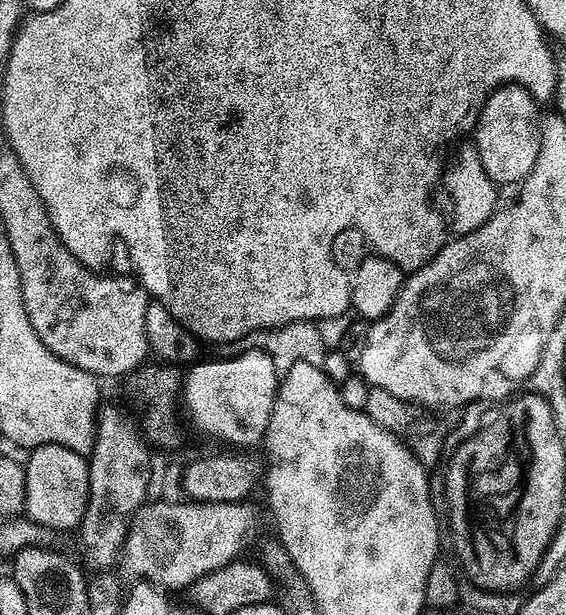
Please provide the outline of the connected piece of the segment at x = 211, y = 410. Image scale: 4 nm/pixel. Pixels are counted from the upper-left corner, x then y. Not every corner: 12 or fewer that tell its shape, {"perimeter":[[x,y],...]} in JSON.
{"perimeter":[[258,348],[184,373],[184,415],[225,444],[260,445],[277,397]]}

